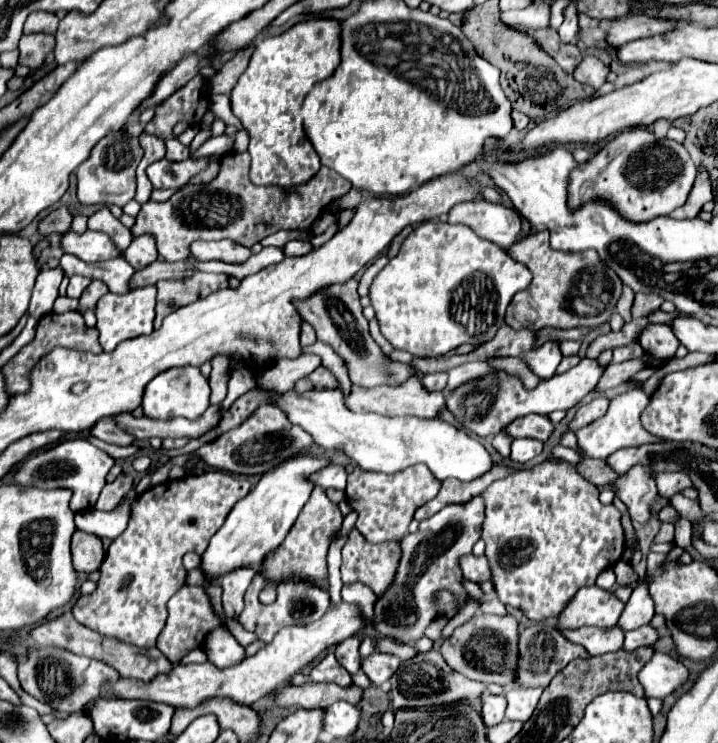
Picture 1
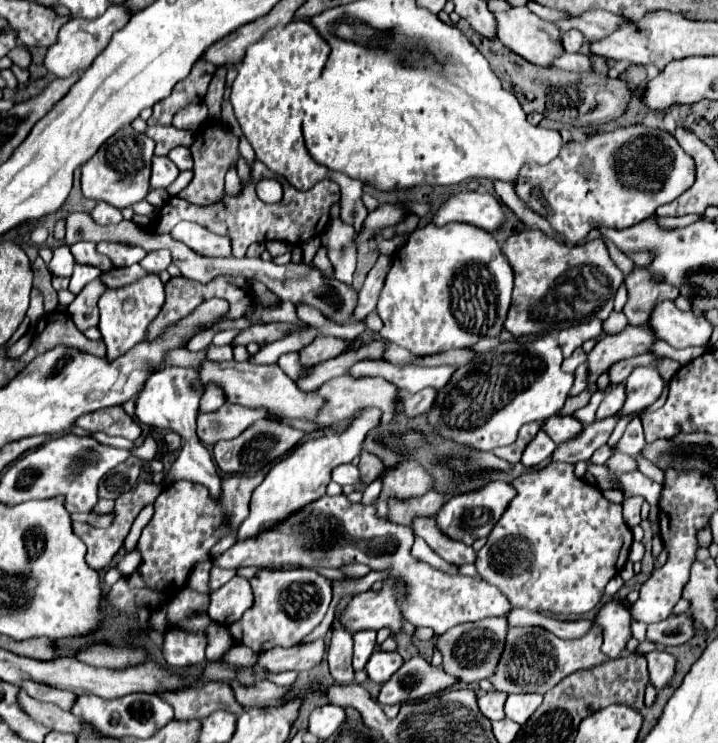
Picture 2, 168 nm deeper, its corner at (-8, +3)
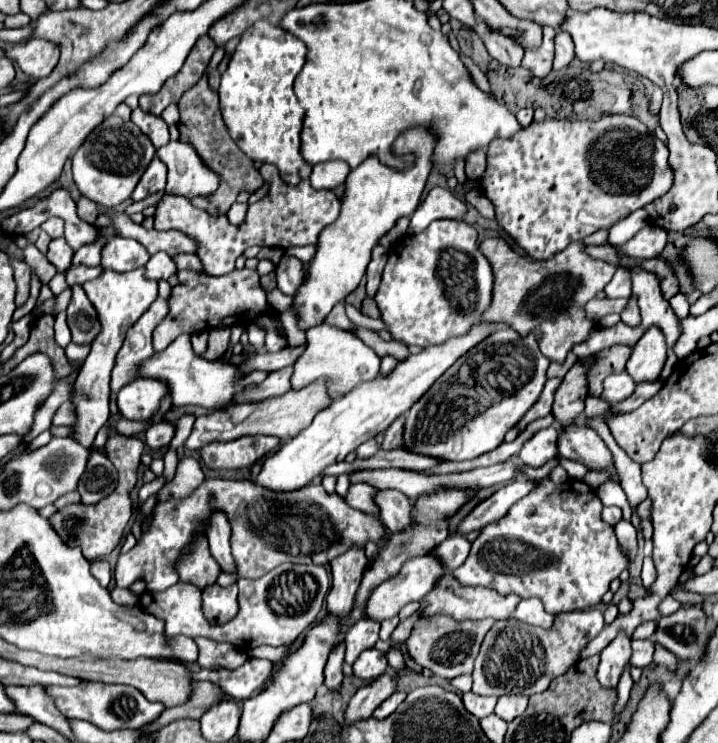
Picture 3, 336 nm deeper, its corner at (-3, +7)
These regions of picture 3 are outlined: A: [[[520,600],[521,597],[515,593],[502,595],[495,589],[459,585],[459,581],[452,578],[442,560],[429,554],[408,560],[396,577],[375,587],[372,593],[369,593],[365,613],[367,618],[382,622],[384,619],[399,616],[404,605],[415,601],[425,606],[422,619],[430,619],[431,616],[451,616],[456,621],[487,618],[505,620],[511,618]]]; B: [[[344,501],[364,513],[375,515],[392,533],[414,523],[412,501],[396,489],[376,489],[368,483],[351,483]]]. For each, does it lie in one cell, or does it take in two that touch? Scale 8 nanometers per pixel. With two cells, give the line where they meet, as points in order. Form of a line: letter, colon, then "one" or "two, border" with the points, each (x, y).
A: two, border (449, 573), (444, 574), (421, 601)
B: two, border (376, 489), (372, 494), (372, 500), (377, 508), (377, 515)

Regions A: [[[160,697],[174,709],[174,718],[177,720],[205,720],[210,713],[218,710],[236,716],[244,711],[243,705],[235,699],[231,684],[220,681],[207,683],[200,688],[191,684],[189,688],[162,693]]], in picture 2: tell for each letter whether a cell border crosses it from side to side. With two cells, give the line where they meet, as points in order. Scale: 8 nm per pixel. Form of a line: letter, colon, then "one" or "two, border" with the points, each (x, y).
A: one

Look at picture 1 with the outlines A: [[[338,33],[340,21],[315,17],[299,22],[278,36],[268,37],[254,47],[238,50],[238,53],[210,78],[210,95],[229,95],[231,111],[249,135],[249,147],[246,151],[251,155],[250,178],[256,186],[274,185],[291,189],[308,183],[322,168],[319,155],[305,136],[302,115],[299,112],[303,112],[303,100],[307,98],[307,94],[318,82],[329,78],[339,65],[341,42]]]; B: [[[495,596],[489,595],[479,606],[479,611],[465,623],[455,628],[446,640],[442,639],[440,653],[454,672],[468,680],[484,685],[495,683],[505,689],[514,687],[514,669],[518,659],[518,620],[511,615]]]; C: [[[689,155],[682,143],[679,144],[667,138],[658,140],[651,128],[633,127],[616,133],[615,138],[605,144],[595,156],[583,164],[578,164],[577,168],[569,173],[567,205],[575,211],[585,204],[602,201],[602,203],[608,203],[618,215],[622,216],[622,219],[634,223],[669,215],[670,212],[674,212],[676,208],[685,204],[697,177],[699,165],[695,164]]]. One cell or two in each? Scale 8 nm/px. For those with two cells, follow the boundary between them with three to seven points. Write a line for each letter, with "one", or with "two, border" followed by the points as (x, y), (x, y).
A: two, border (254, 47), (246, 67), (235, 80), (229, 95)
B: two, border (479, 611), (501, 616), (507, 615)
C: one

